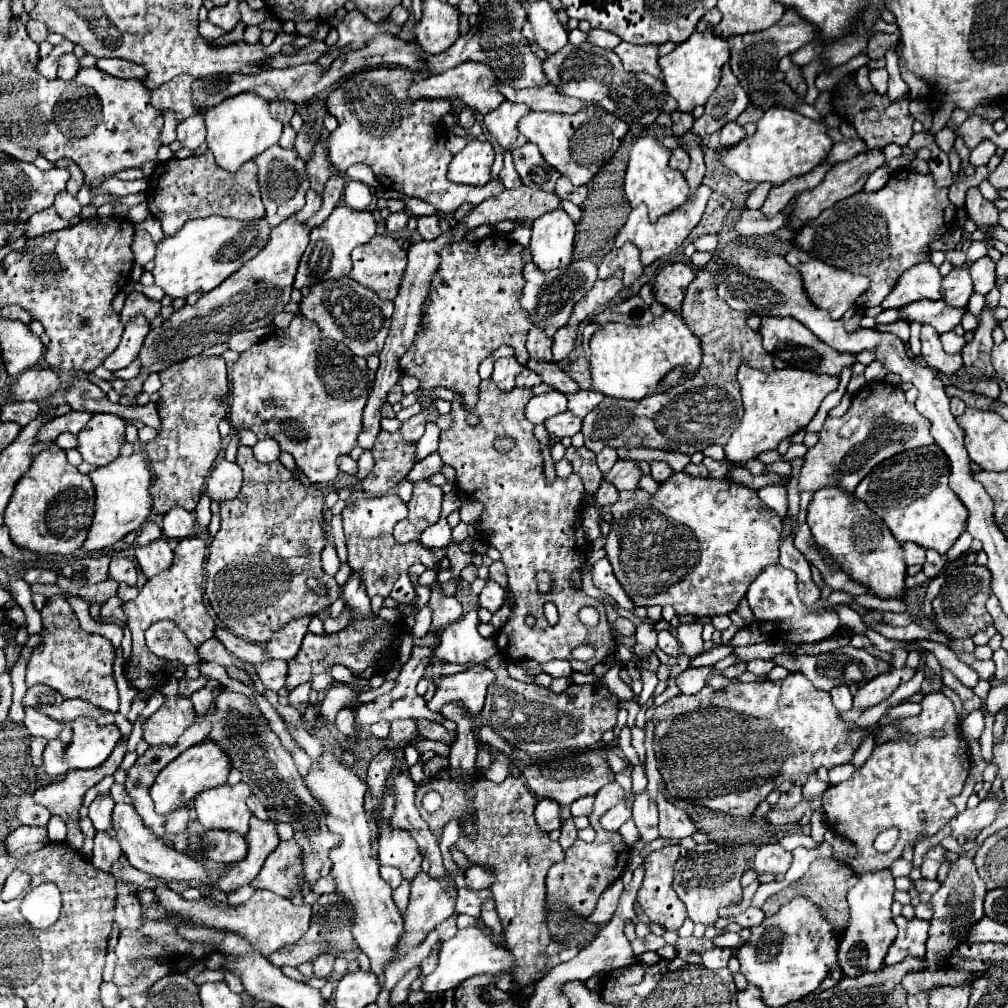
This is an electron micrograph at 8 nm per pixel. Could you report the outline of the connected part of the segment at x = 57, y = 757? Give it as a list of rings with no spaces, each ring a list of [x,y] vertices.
[[[61,723],[61,725],[63,725],[63,729],[61,729],[59,737],[49,741],[43,751],[43,767],[49,775],[63,775],[67,771],[65,763],[61,761],[61,749],[65,749],[65,745],[69,745],[71,725],[65,725],[65,723]]]

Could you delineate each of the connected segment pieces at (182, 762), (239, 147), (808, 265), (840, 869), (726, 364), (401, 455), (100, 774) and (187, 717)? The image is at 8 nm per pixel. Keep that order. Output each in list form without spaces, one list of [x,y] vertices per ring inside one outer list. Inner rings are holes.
[[[203,741],[195,747],[191,747],[189,751],[181,753],[175,761],[171,761],[157,777],[155,783],[151,785],[149,793],[151,799],[155,803],[155,811],[159,815],[167,815],[175,809],[181,809],[185,805],[189,805],[199,793],[225,785],[227,783],[227,775],[229,775],[229,761],[225,757],[225,753],[221,753],[221,749],[217,749],[217,745]]]
[[[239,93],[237,97],[225,99],[221,105],[205,111],[205,127],[207,127],[207,149],[213,153],[215,163],[235,173],[245,161],[261,155],[265,149],[275,145],[281,137],[283,123],[273,119],[269,113],[269,103],[255,93]]]
[[[793,247],[785,255],[785,261],[789,265],[793,265],[795,269],[799,269],[799,273],[803,275],[803,283],[805,283],[805,291],[809,293],[809,299],[817,307],[823,307],[823,309],[831,311],[831,317],[843,317],[843,313],[857,301],[857,297],[869,289],[869,277],[855,275],[855,273],[851,273],[847,269],[827,265],[825,261],[819,261],[819,259],[807,255],[805,251],[797,249],[797,247]]]
[[[817,859],[817,861],[811,863],[809,871],[807,871],[799,881],[791,883],[787,889],[783,889],[783,891],[777,893],[777,895],[771,895],[771,897],[763,903],[761,909],[763,909],[765,915],[773,915],[773,913],[777,913],[777,909],[779,909],[783,903],[791,901],[791,899],[797,897],[797,895],[803,895],[803,897],[809,897],[813,903],[821,905],[821,907],[825,909],[825,913],[827,913],[831,925],[837,929],[837,933],[843,933],[845,927],[847,927],[847,921],[849,921],[847,891],[849,891],[855,883],[857,883],[857,875],[855,875],[855,871],[853,871],[847,863],[837,861],[837,859]]]
[[[699,269],[695,271],[695,279],[691,281],[681,315],[685,323],[695,331],[695,335],[701,339],[703,349],[703,361],[699,369],[689,377],[681,371],[671,371],[665,375],[665,383],[677,383],[675,387],[647,395],[641,401],[629,401],[629,399],[609,399],[605,397],[585,419],[583,419],[583,435],[585,435],[585,447],[599,453],[603,447],[649,447],[649,449],[661,449],[661,451],[675,451],[675,445],[699,445],[699,449],[705,449],[707,445],[725,445],[731,437],[731,433],[737,429],[741,417],[743,417],[743,405],[737,385],[737,367],[741,363],[753,365],[753,367],[765,367],[765,371],[773,369],[773,357],[763,347],[761,333],[753,331],[747,325],[747,313],[733,311],[719,295],[717,295],[717,283],[711,271]]]
[[[381,431],[377,435],[377,441],[373,445],[373,457],[375,467],[373,471],[363,479],[363,491],[369,497],[385,495],[411,471],[413,467],[413,445],[405,445],[401,441],[399,433],[385,433]]]
[[[117,745],[117,749],[111,753],[109,761],[101,765],[101,769],[91,769],[81,773],[81,769],[71,769],[67,775],[51,785],[45,785],[33,793],[35,803],[47,807],[51,815],[61,817],[63,821],[73,819],[79,821],[79,807],[85,797],[85,791],[91,789],[95,783],[99,783],[105,775],[113,775],[115,769],[121,765],[125,755],[125,747]]]
[[[169,679],[169,685],[161,693],[165,695],[165,703],[143,723],[143,741],[151,747],[175,745],[195,717],[191,699],[179,697],[177,679]]]

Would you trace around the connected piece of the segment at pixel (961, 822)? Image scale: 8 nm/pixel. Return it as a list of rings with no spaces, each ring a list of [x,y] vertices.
[[[989,797],[985,801],[981,801],[975,809],[965,809],[963,813],[959,813],[957,817],[953,817],[953,821],[949,823],[951,825],[951,837],[973,837],[977,835],[979,831],[983,831],[987,825],[991,825],[995,821],[995,811],[997,811],[997,805],[1001,805],[997,799]]]

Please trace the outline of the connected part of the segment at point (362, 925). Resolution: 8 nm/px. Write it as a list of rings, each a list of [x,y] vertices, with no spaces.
[[[323,753],[317,763],[311,765],[303,781],[311,795],[321,803],[327,829],[341,837],[341,843],[329,851],[333,861],[331,875],[337,881],[337,891],[343,893],[345,899],[349,899],[355,907],[353,937],[359,949],[371,959],[371,971],[375,971],[379,981],[383,981],[383,967],[393,959],[393,945],[397,945],[397,937],[401,937],[401,913],[391,899],[391,887],[379,875],[379,861],[371,851],[373,839],[369,817],[363,807],[365,783],[333,753]]]

